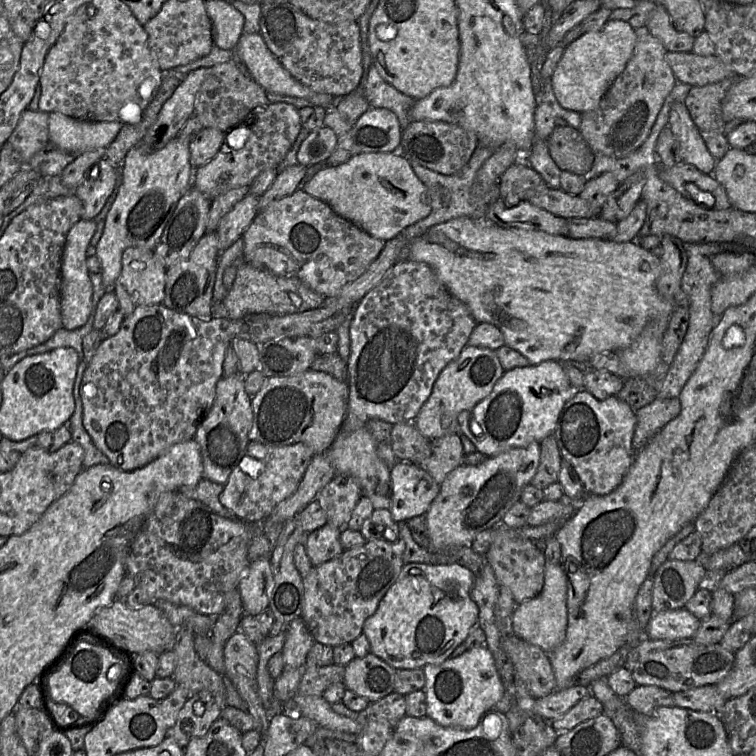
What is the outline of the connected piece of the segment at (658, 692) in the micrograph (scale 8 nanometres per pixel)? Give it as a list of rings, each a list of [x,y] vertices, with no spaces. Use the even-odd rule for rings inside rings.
[[[637,685],[625,701],[634,712],[644,715],[651,714],[658,707],[675,705],[672,692],[654,685]]]

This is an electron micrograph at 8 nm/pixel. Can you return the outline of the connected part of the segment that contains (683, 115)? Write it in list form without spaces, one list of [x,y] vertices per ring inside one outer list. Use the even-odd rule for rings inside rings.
[[[684,102],[672,105],[668,126],[676,139],[678,162],[692,164],[700,171],[712,174],[717,159],[709,152]]]

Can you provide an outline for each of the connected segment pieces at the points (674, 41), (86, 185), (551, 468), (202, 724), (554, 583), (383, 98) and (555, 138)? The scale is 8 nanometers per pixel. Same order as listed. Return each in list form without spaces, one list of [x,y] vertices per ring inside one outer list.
[[[657,5],[648,21],[647,28],[664,44],[667,51],[693,52],[696,38],[689,33],[678,30],[663,6]]]
[[[106,158],[101,159],[95,164],[91,171],[84,176],[83,181],[74,189],[74,194],[82,203],[82,219],[93,220],[103,209],[106,201],[114,191],[118,180],[118,169],[111,164]]]
[[[552,436],[542,440],[539,445],[539,465],[529,484],[542,490],[558,481],[562,458]]]
[[[211,692],[191,694],[166,737],[174,738],[185,749],[192,740],[203,737],[208,732],[211,725],[220,718],[222,710]]]
[[[545,563],[541,592],[534,598],[516,606],[512,616],[512,634],[538,646],[546,653],[554,651],[566,637],[567,577],[560,563]]]
[[[373,63],[369,68],[363,94],[371,107],[387,108],[394,112],[402,130],[412,122],[410,110],[415,100],[385,81]]]
[[[556,125],[547,139],[550,154],[561,170],[587,174],[595,154],[581,131],[571,125]]]

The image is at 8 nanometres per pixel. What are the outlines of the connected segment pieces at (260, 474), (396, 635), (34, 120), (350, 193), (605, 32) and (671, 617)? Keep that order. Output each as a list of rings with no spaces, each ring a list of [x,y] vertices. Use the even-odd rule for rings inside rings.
[[[250,441],[238,465],[231,472],[220,502],[236,519],[261,524],[297,488],[315,452],[303,443],[276,446]]]
[[[405,563],[395,583],[387,590],[376,611],[368,617],[362,634],[369,641],[370,651],[395,670],[423,668],[443,663],[451,652],[463,643],[478,623],[479,610],[470,597],[475,574],[458,565]]]
[[[28,108],[22,112],[17,126],[8,138],[13,151],[23,166],[39,152],[50,147],[49,114],[42,111],[32,111]]]
[[[400,151],[356,155],[341,165],[319,171],[303,183],[301,189],[384,242],[427,217],[431,211],[425,185],[416,176],[408,158]]]
[[[609,19],[601,28],[583,33],[564,50],[552,75],[554,94],[567,109],[580,113],[595,108],[630,60],[638,31],[621,20]]]
[[[686,607],[653,613],[646,634],[652,640],[680,640],[693,638],[701,620]]]

